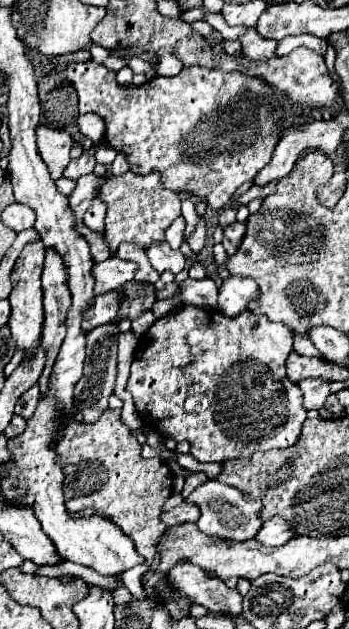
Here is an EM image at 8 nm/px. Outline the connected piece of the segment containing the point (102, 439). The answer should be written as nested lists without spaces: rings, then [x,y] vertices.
[[[106,409],[96,423],[64,423],[54,431],[52,449],[56,455],[70,455],[70,463],[62,465],[66,509],[70,513],[92,509],[96,515],[110,519],[134,541],[136,551],[146,559],[142,567],[132,567],[120,575],[124,587],[134,597],[142,599],[144,589],[140,585],[140,575],[148,571],[156,545],[166,531],[166,525],[160,521],[160,513],[162,505],[172,495],[170,469],[160,459],[140,457],[140,443],[130,429],[120,423],[120,409]]]

